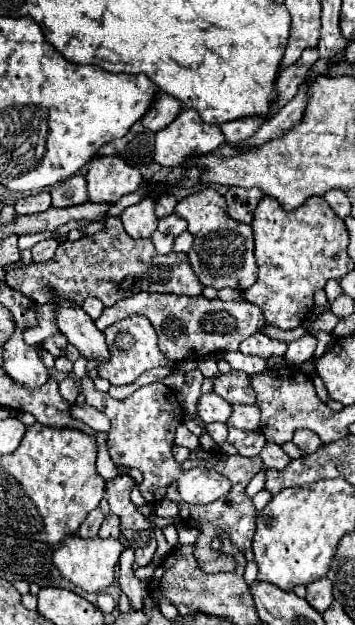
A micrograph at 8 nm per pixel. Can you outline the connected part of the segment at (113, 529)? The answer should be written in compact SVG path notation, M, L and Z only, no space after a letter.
M107 515L101 529L99 529L99 535L103 539L119 539L121 535L121 529L119 529L119 517L117 515Z

